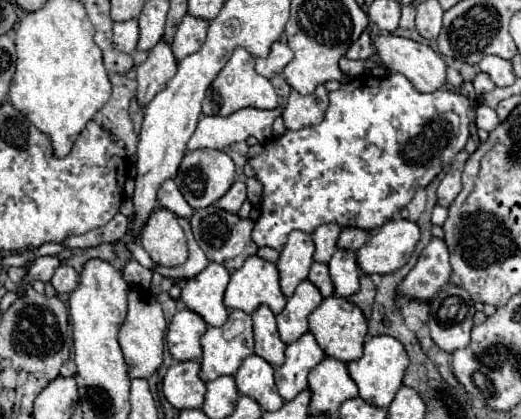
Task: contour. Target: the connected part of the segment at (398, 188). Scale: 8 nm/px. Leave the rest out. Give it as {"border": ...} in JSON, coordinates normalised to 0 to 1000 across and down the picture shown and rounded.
{"border":[[[752,174],[737,189],[691,179],[668,193],[649,217],[633,222],[633,251],[614,298],[549,313],[541,327],[514,337],[495,370],[476,375],[476,394],[507,446],[499,523],[488,537],[484,575],[495,589],[541,599],[553,556],[568,547],[599,556],[622,532],[649,532],[653,542],[687,542],[702,551],[733,542],[787,484],[798,451],[818,446],[852,394],[864,394],[871,370],[891,356],[902,327],[898,294],[910,289],[910,274],[914,260],[902,255],[891,227],[856,212],[802,222],[768,174]]]}

